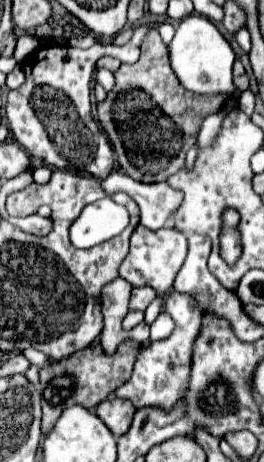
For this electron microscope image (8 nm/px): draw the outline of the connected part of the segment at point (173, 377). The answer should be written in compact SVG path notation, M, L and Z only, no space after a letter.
M171 293L165 301L165 313L171 315L171 319L175 321L175 329L173 329L173 335L169 335L169 339L163 339L163 341L149 341L149 343L143 343L137 351L137 359L135 359L135 365L133 365L133 375L131 379L117 387L113 391L115 397L121 397L121 399L129 399L133 403L135 409L141 409L141 407L161 407L161 411L171 411L175 405L181 405L183 399L185 399L185 387L189 387L189 363L193 363L193 339L197 337L197 331L201 327L201 311L195 307L195 301L187 295L181 295L181 293Z

